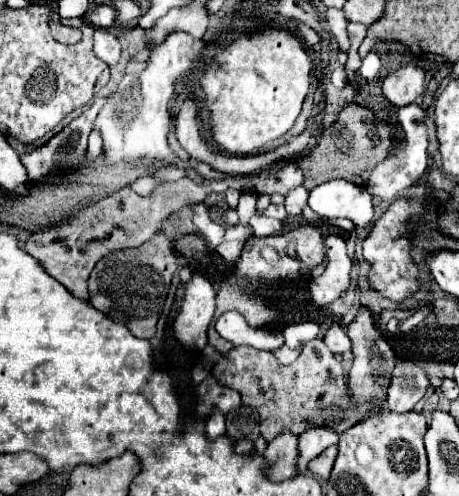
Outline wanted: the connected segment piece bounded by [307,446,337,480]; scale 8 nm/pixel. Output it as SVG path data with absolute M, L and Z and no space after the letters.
M329 446L327 450L323 450L315 462L309 462L307 470L313 474L313 476L319 476L319 478L329 478L331 474L331 468L333 468L333 462L335 462L335 456L337 456L337 446Z

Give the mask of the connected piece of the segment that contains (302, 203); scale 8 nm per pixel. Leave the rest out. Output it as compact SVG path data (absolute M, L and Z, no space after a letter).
M303 186L299 188L293 188L287 198L285 198L285 210L289 216L301 216L303 214L303 208L307 206L307 200L309 200L309 190L305 190Z

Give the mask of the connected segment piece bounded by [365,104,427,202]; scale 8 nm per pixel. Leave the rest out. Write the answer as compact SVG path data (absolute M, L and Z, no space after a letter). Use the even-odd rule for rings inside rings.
M409 104L409 106L403 106L399 108L397 112L397 122L399 126L403 128L403 140L391 150L391 154L371 172L369 176L369 182L365 184L365 190L373 196L379 196L383 202L389 202L393 200L399 192L415 186L425 170L427 170L427 132L425 132L425 126L421 124L425 112L419 104Z

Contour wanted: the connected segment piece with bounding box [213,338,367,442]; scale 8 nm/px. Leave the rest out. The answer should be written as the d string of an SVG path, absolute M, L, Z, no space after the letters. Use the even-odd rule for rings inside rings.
M321 338L307 342L303 352L289 366L279 364L271 352L241 346L223 354L213 370L223 386L239 390L243 404L253 406L259 412L261 436L267 442L287 430L299 436L307 428L323 424L343 434L347 428L367 418L367 406L351 406L343 380L345 370Z

